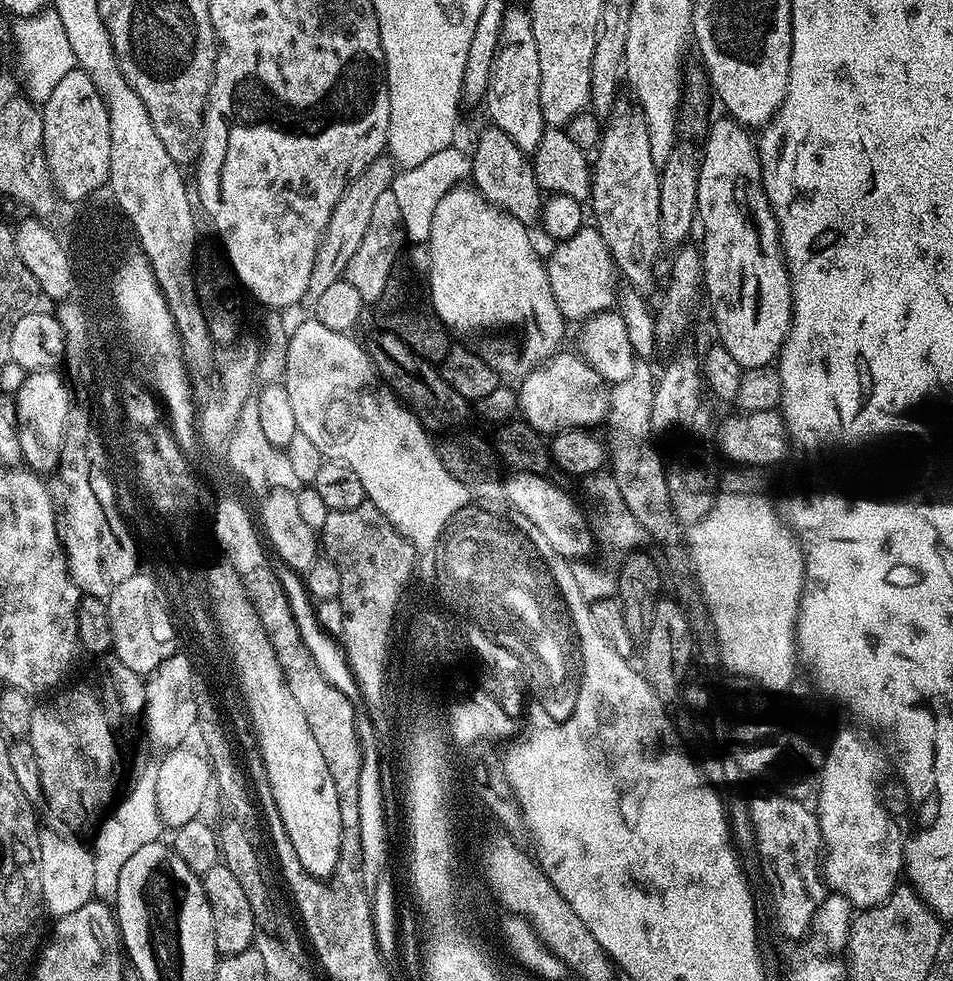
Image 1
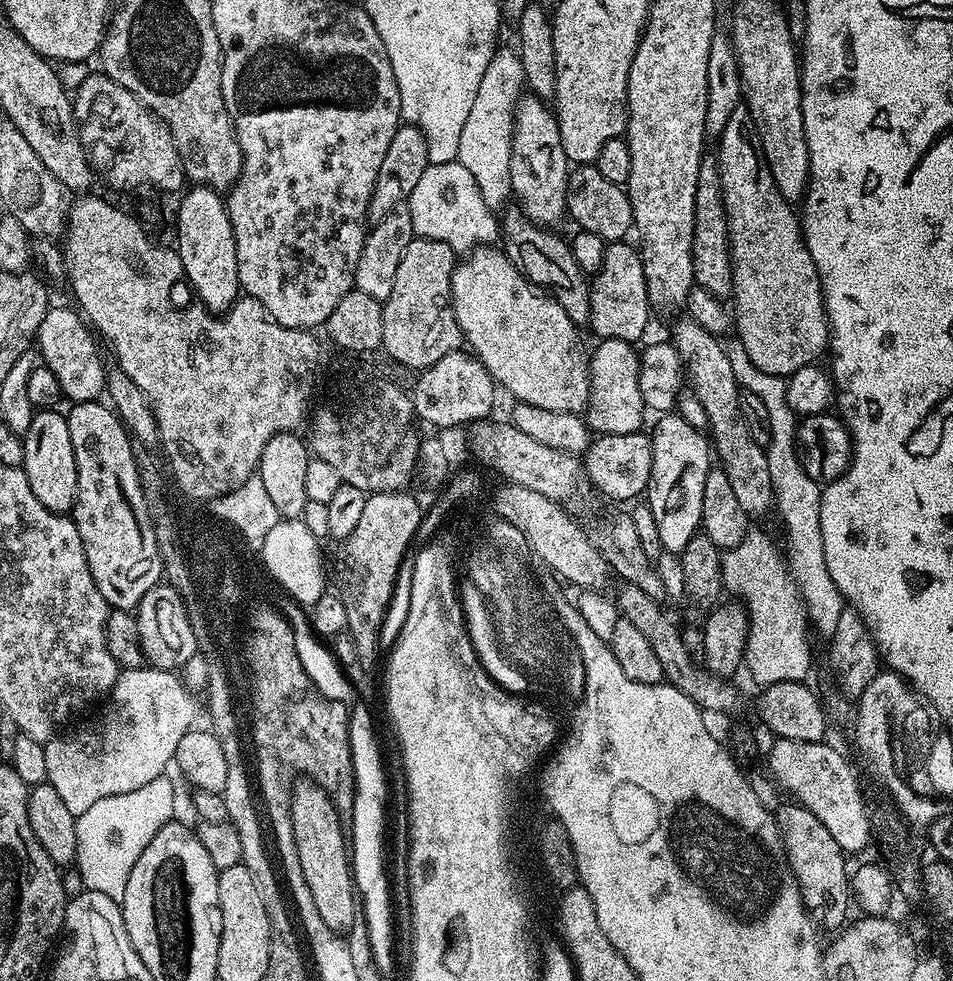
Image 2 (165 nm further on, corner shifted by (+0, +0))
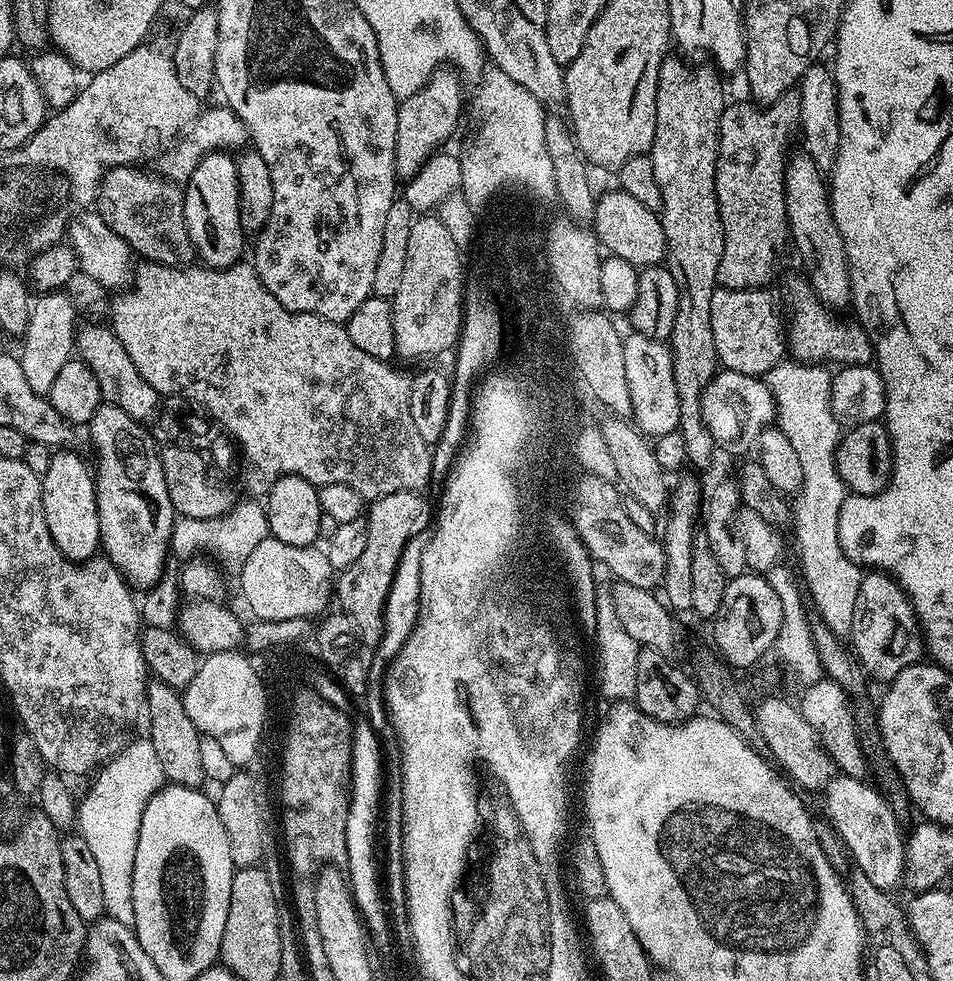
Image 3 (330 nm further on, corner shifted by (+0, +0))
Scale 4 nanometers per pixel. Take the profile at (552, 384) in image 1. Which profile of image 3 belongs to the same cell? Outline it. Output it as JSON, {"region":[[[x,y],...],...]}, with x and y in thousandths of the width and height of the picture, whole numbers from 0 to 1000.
{"region":[[[659,340],[655,343],[655,364],[657,365],[657,393],[661,393],[663,411],[662,427],[667,435],[681,446],[698,444],[710,439],[714,435],[714,407],[711,393],[707,389],[704,354],[698,348],[685,347],[683,343]]]}

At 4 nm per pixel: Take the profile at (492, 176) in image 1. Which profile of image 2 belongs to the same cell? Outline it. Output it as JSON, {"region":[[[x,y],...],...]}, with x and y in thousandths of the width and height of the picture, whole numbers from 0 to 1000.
{"region":[[[545,214],[532,216],[528,217],[530,220],[527,220],[527,227],[524,229],[529,260],[554,286],[583,306],[586,312],[590,312],[590,316],[598,320],[598,324],[604,331],[616,331],[619,320],[617,307],[619,290],[615,284],[615,278],[607,271],[607,267],[602,267],[599,248],[588,241],[578,241],[575,238],[578,235],[574,231],[560,227]]]}

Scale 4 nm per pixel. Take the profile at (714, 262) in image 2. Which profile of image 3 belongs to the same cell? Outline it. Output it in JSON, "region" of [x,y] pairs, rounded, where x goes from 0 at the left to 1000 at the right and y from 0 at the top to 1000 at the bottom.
{"region":[[[828,92],[820,96],[810,106],[796,107],[788,101],[782,100],[773,106],[768,104],[761,105],[758,112],[758,120],[756,121],[756,136],[753,137],[753,161],[751,162],[751,180],[749,181],[749,190],[751,191],[751,201],[753,202],[753,210],[756,211],[756,221],[758,222],[758,267],[753,267],[753,279],[751,287],[754,293],[769,294],[770,296],[779,296],[780,294],[796,294],[805,291],[805,285],[814,277],[814,261],[818,261],[829,249],[827,240],[827,223],[825,222],[825,202],[823,201],[823,174],[827,168],[827,160],[829,152],[832,150],[831,142],[835,143],[837,131],[839,129],[838,116],[838,96],[835,92]]]}

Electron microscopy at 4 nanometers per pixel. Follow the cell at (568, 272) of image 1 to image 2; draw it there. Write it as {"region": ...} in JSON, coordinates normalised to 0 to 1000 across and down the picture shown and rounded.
{"region":[[[642,247],[634,254],[634,272],[619,285],[617,300],[619,320],[617,330],[626,338],[626,344],[639,347],[648,345],[658,351],[666,352],[680,334],[680,297],[678,279],[672,266],[672,258],[659,247]]]}

